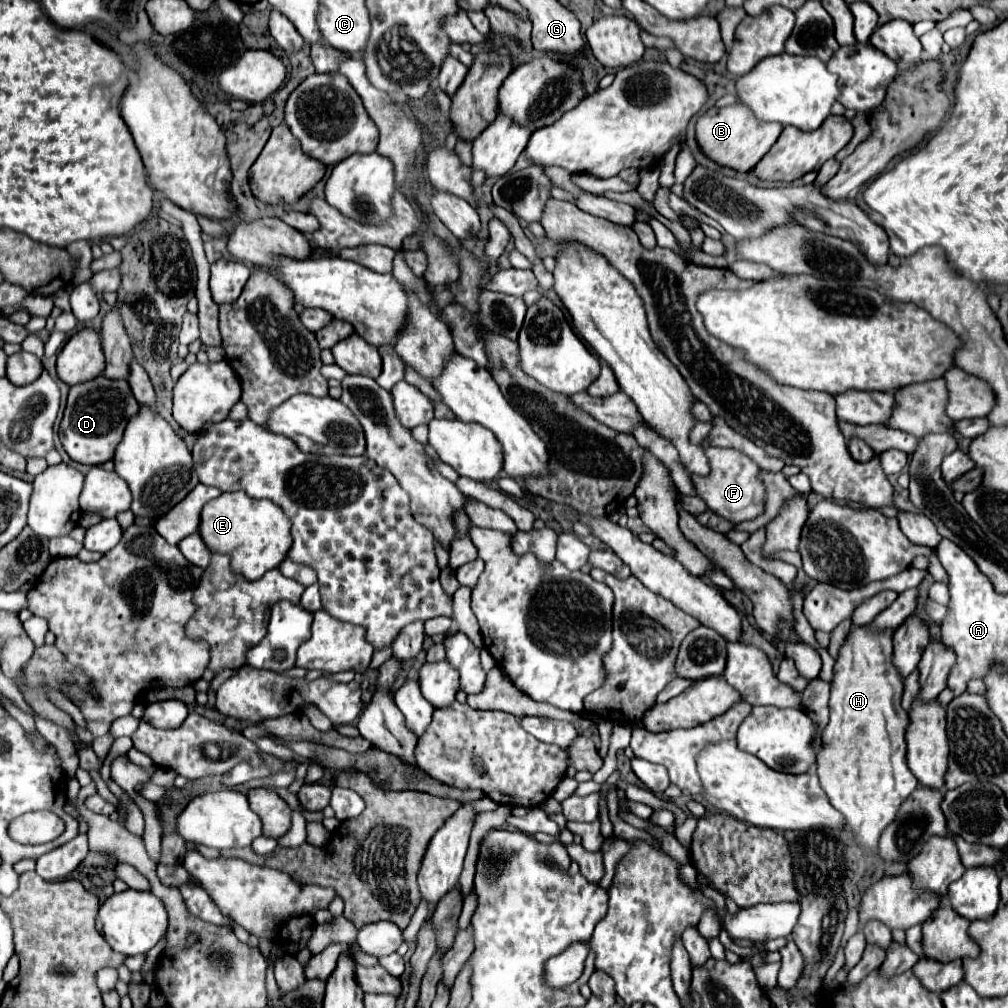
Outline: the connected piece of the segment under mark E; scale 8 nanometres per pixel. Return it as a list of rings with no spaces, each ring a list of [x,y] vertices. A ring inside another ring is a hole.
[[[222,493],[218,499],[212,499],[202,509],[200,535],[212,553],[228,553],[232,557],[232,569],[242,573],[248,581],[260,579],[266,571],[278,567],[292,545],[290,521],[286,519],[286,513],[268,499],[252,499],[246,493]]]

